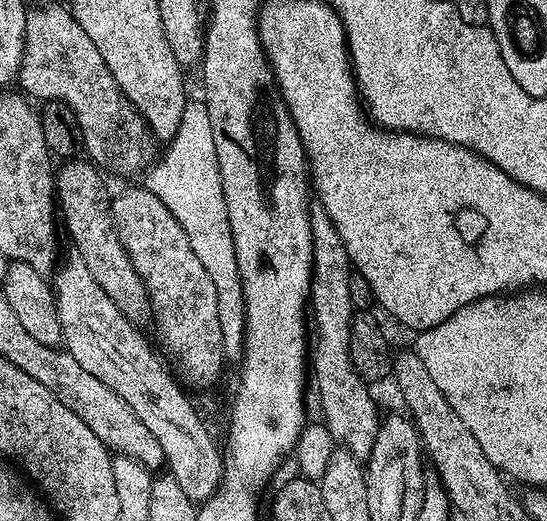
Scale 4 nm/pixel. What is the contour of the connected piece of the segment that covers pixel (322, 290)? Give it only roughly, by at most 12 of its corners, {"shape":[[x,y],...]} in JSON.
{"shape":[[309,210],[311,377],[334,442],[368,458],[383,417],[351,363],[347,247]]}

